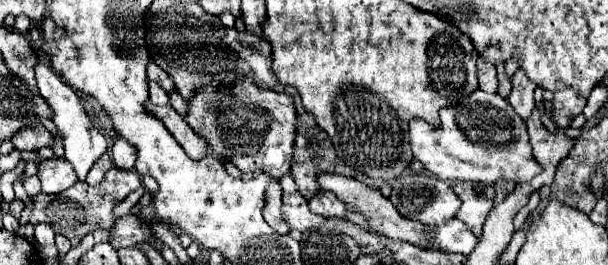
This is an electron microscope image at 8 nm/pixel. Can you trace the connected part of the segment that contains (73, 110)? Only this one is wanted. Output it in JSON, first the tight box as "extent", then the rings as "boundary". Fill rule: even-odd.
{"extent":[35,53,107,181],"boundary":[[[37,53],[37,63],[35,63],[35,75],[37,75],[37,87],[39,93],[45,97],[45,101],[49,103],[49,107],[53,109],[53,123],[57,125],[59,131],[63,131],[63,147],[65,147],[65,159],[73,165],[75,175],[85,181],[89,169],[93,167],[93,163],[101,157],[101,153],[107,149],[107,141],[105,137],[99,133],[99,129],[93,127],[89,115],[83,109],[83,103],[77,95],[77,91],[73,87],[67,85],[65,79],[59,79],[59,75],[55,75],[55,71],[51,71],[51,63],[47,59],[47,55]]]}

